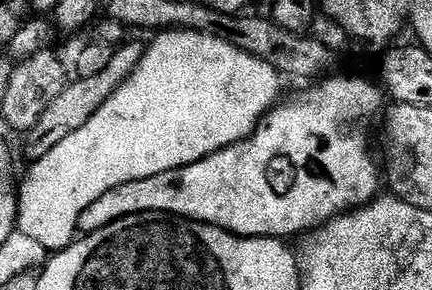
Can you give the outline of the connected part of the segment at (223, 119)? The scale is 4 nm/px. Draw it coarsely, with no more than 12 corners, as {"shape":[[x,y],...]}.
{"shape":[[159,32],[29,166],[16,229],[66,249],[124,183],[245,141],[278,70]]}

